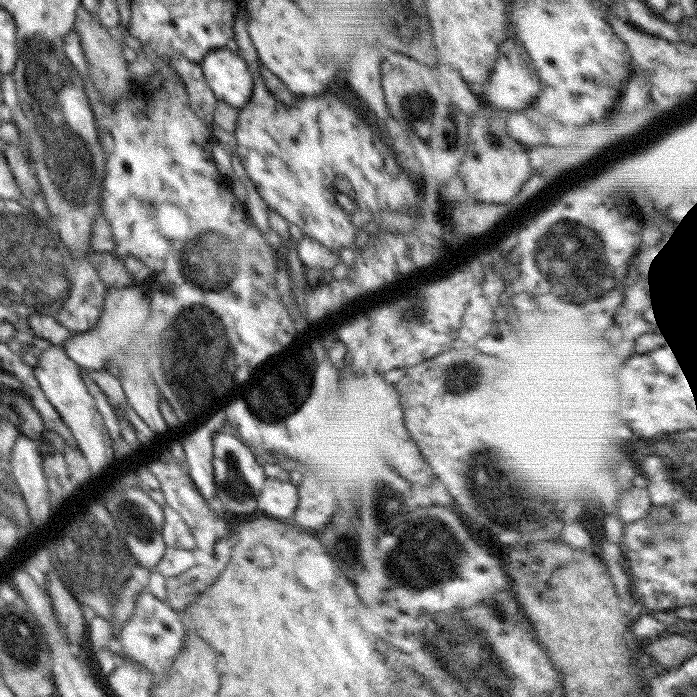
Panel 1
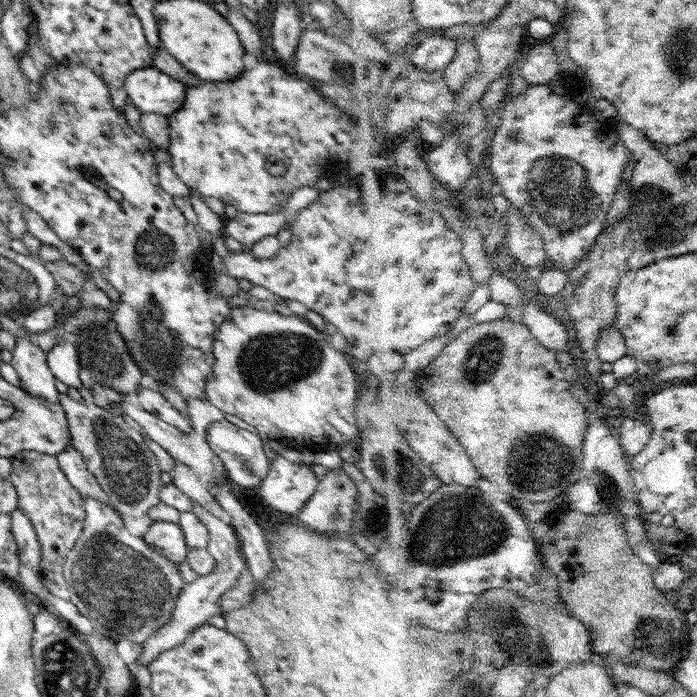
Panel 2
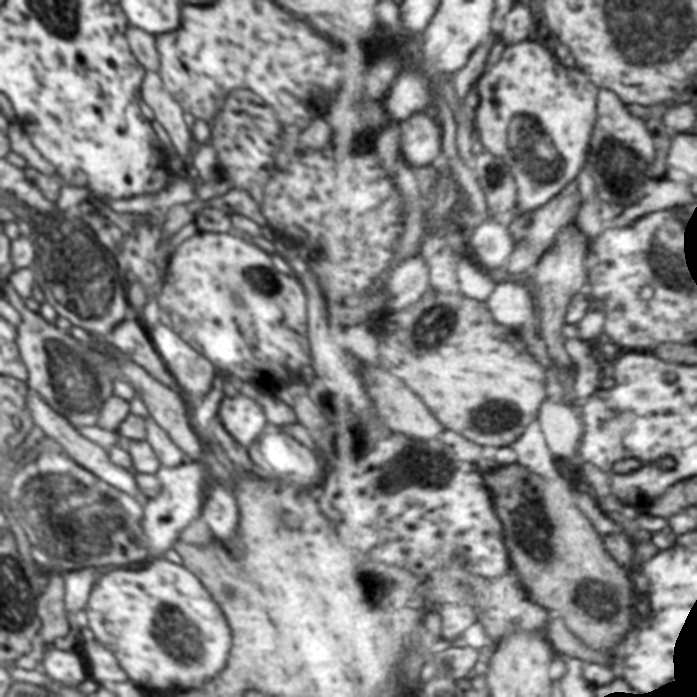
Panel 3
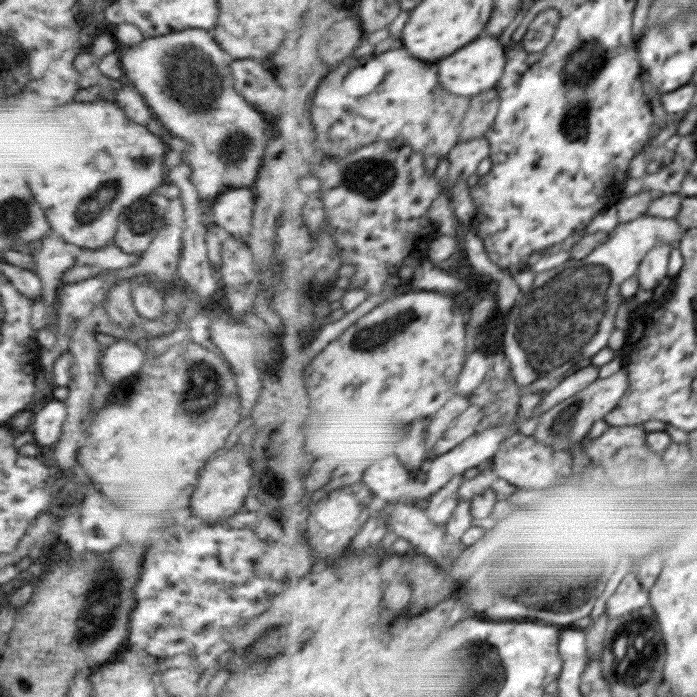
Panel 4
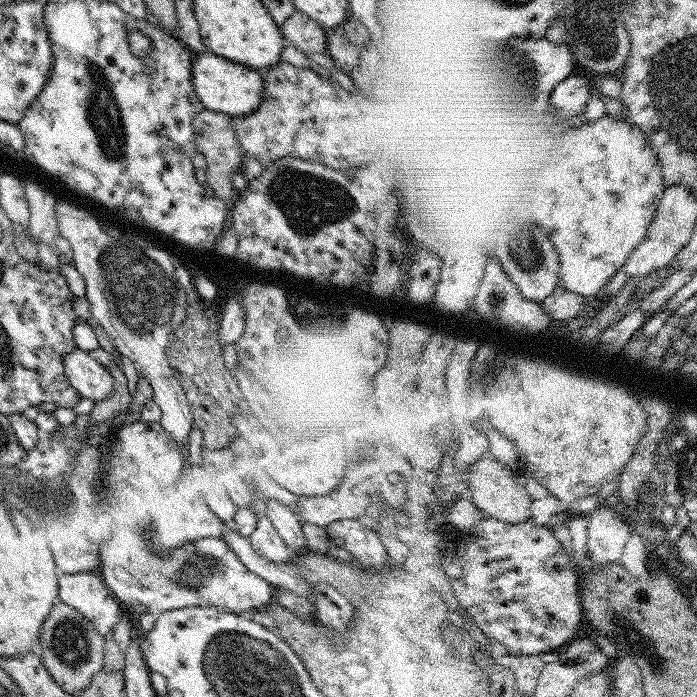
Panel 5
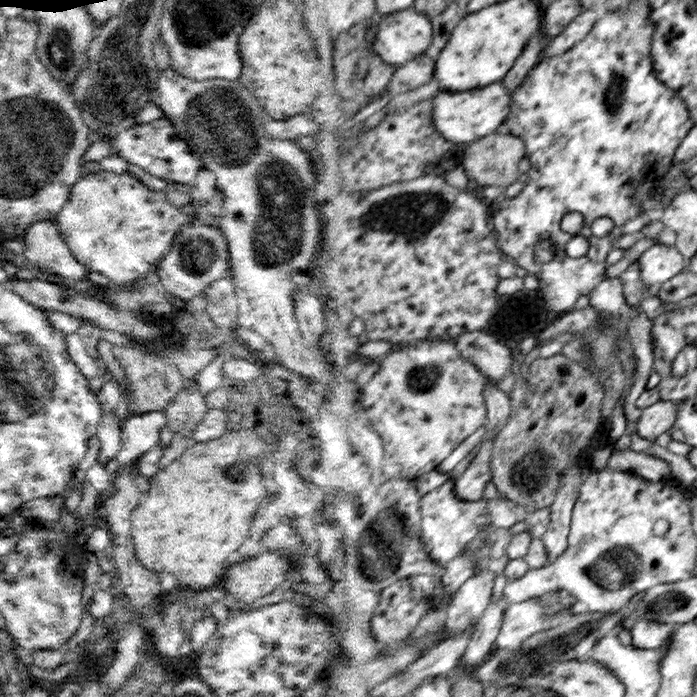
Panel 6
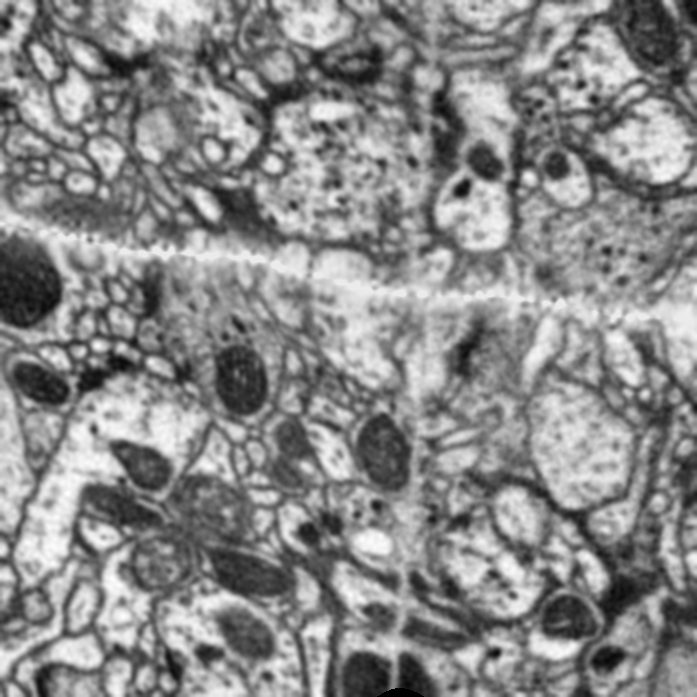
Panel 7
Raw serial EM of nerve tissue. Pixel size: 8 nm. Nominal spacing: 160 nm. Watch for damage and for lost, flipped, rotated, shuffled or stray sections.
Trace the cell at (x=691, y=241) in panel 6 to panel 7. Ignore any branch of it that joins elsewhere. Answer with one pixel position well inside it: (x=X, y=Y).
(x=77, y=96)

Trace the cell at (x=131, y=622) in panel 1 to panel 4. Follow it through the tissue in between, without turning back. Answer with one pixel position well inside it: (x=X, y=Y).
(x=475, y=689)

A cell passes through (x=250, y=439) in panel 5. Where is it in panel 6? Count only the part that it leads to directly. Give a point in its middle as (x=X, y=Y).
(x=469, y=487)

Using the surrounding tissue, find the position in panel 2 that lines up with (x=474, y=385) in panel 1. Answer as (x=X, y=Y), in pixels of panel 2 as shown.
(x=495, y=357)

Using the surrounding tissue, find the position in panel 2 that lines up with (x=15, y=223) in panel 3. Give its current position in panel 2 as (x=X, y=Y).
(x=43, y=312)

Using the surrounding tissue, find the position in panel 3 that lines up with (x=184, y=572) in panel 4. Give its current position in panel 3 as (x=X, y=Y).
(x=454, y=507)

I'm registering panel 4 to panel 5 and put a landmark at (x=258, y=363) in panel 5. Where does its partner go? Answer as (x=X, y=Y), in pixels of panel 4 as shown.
(x=435, y=377)

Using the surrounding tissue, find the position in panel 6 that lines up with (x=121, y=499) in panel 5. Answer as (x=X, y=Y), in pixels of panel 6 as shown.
(x=630, y=539)

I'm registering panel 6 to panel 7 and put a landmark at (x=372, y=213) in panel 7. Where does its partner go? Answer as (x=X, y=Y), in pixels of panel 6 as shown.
(x=383, y=305)

